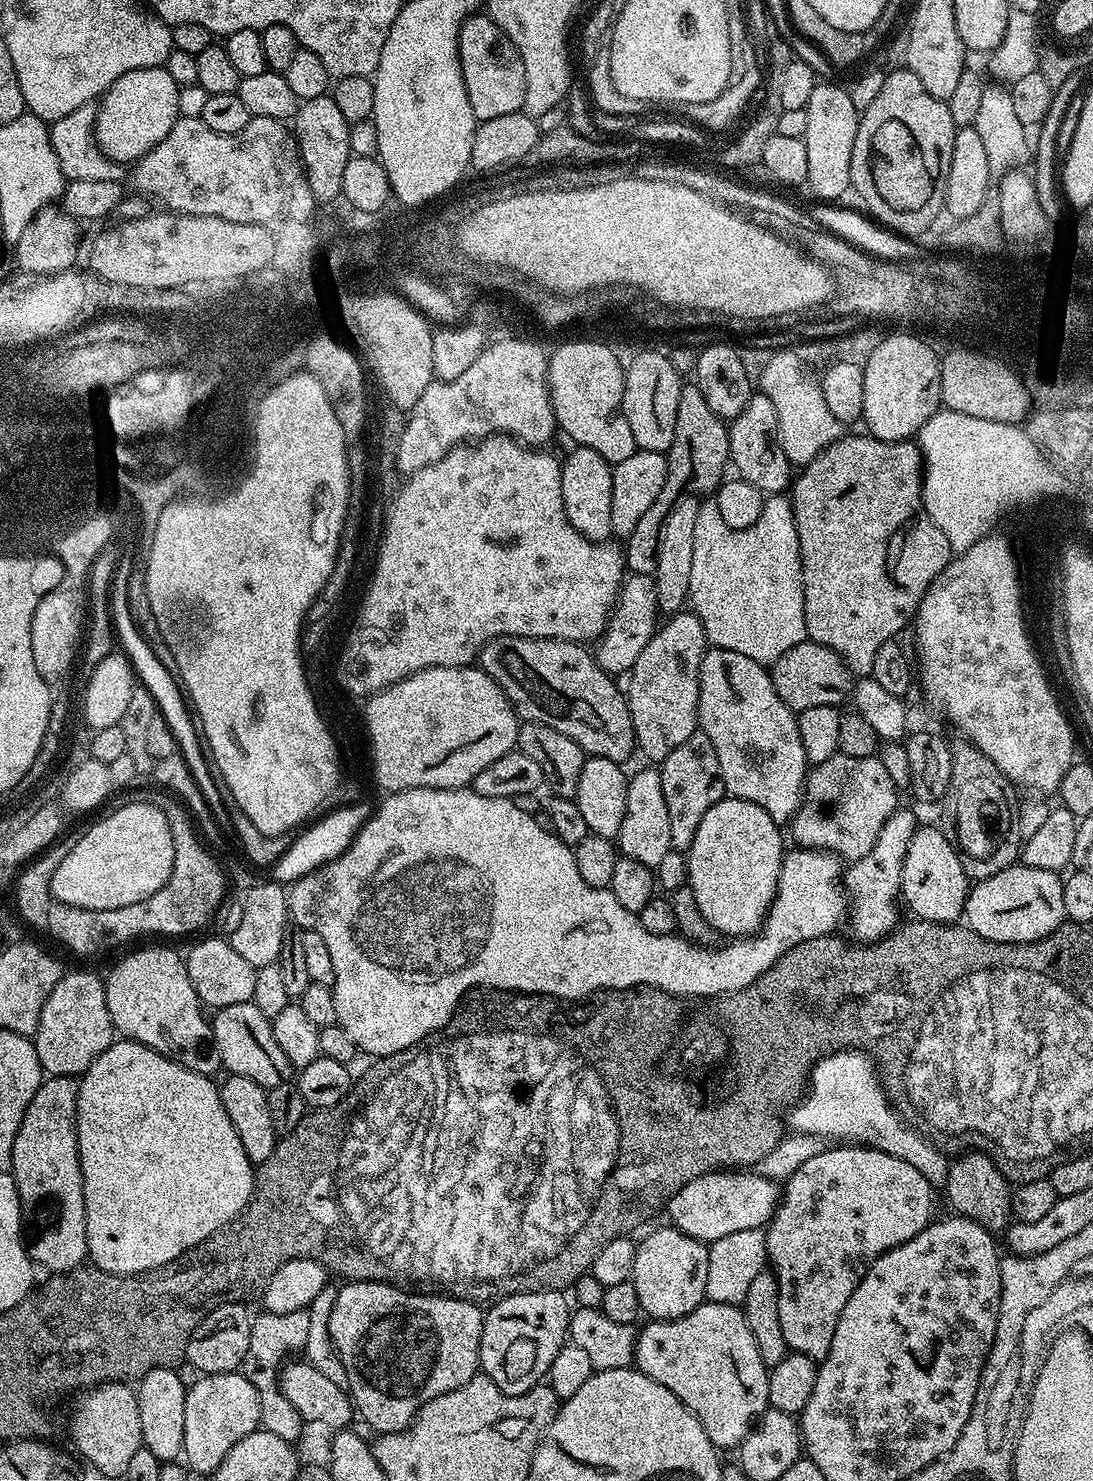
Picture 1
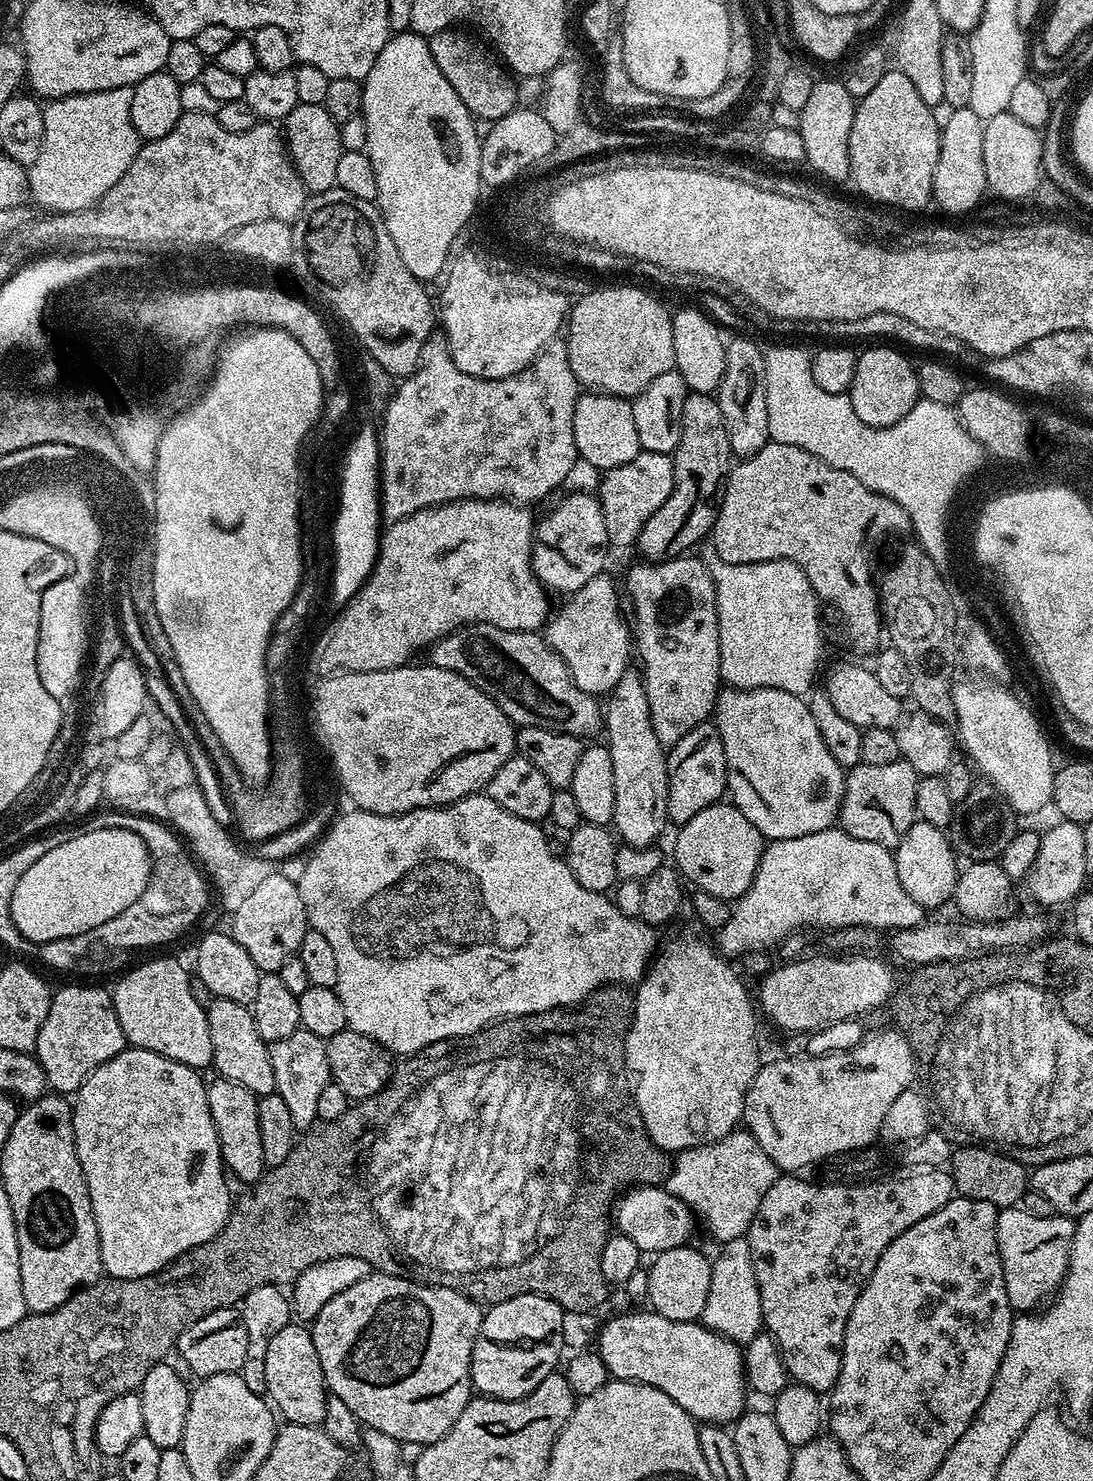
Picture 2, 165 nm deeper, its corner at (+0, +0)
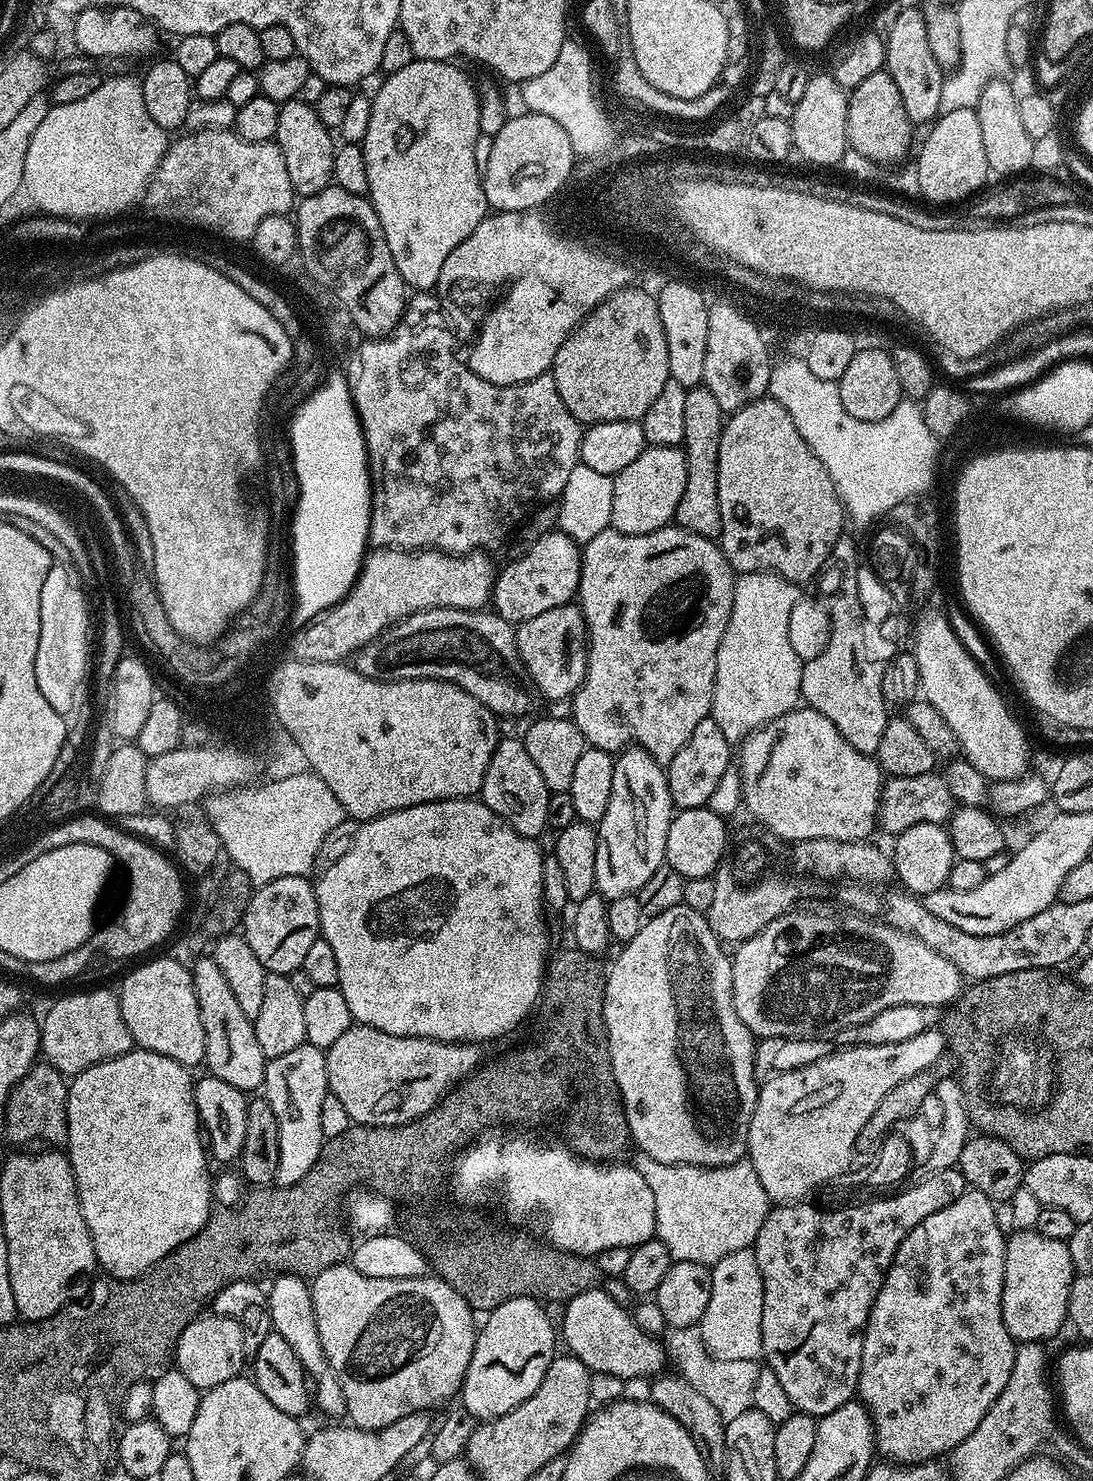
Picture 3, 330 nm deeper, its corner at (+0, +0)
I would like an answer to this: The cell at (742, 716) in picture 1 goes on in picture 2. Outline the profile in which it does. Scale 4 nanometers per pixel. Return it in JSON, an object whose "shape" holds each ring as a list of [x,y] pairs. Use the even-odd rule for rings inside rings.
{"shape":[[[731,686],[721,687],[716,696],[714,709],[714,723],[718,734],[722,734],[722,750],[726,750],[726,766],[728,767],[727,795],[731,803],[736,805],[762,835],[765,841],[785,840],[786,838],[802,838],[802,834],[818,834],[818,830],[826,830],[837,823],[840,815],[840,803],[844,797],[844,778],[846,769],[834,757],[830,750],[826,750],[826,742],[822,742],[822,734],[818,734],[818,725],[814,723],[814,714],[808,709],[808,700],[804,696],[795,696],[786,690],[777,688],[734,688]]]}

